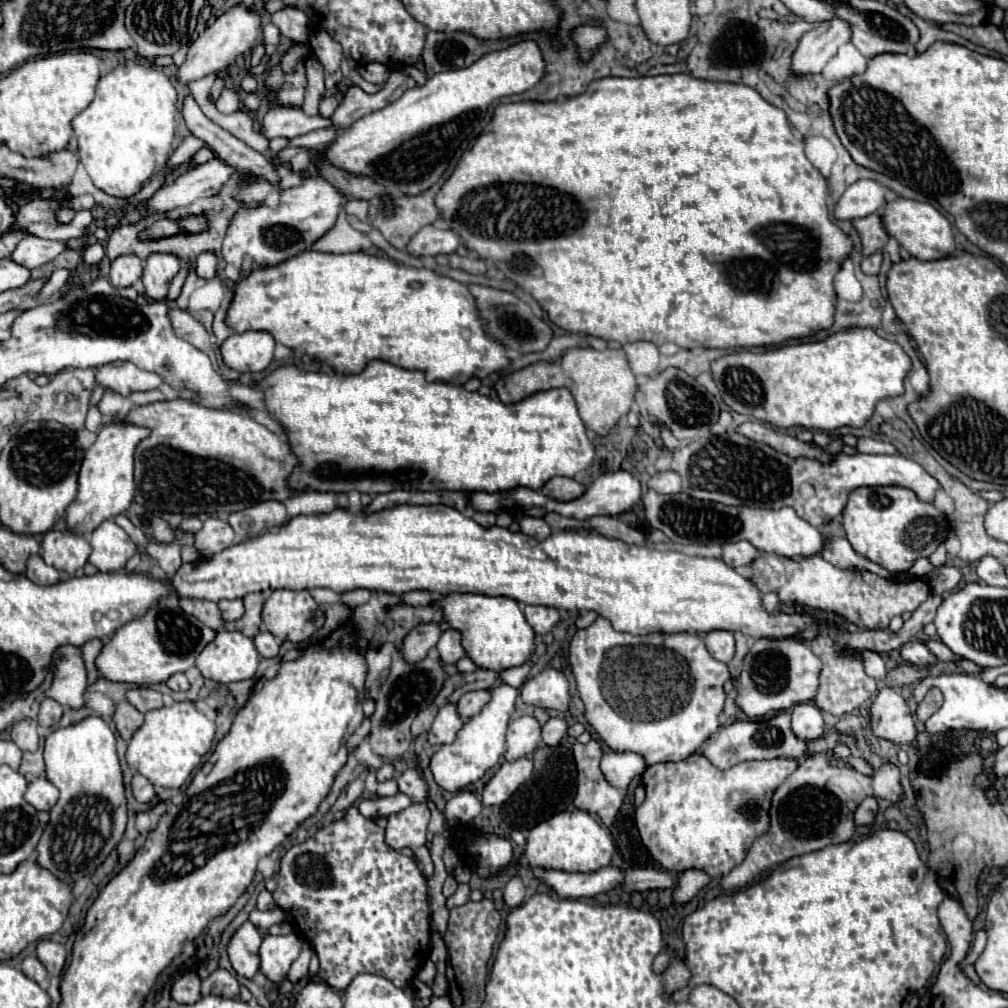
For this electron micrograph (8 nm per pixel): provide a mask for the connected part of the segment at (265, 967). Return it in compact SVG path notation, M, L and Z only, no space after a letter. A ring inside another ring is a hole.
M266 935L260 945L260 971L274 983L282 983L290 965L302 951L302 941L292 935Z

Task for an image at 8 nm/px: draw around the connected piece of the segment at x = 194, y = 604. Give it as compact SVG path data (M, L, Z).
M180 599L180 607L188 613L200 619L204 625L208 625L214 631L220 631L224 627L222 613L214 601L204 601L204 599Z

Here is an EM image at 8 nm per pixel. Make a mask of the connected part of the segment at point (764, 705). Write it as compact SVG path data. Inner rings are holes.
M756 639L750 651L744 657L744 667L738 677L738 695L736 695L736 705L750 717L750 719L760 719L768 713L780 713L788 711L798 703L812 703L818 691L818 675L822 671L822 661L810 651L808 643L796 641L796 639Z

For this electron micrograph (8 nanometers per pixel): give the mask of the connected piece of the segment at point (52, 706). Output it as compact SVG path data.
M44 699L40 703L40 711L38 711L38 723L46 729L54 727L62 717L62 705L54 699Z

